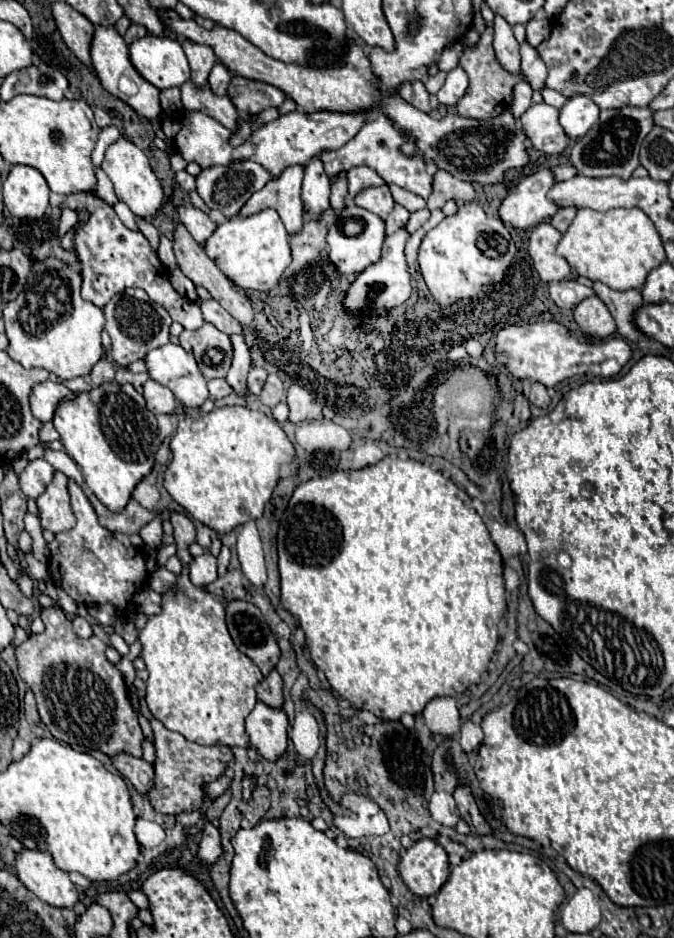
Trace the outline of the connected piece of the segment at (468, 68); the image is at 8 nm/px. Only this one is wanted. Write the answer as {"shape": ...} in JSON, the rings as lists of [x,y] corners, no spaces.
{"shape":[[[486,27],[480,41],[474,43],[474,47],[470,47],[470,51],[464,51],[464,55],[460,57],[460,67],[468,73],[468,79],[470,79],[466,95],[456,105],[456,109],[462,117],[492,119],[492,117],[498,117],[502,111],[506,111],[510,107],[512,89],[518,81],[522,81],[522,75],[510,75],[496,61],[494,49],[492,49],[492,27]]]}

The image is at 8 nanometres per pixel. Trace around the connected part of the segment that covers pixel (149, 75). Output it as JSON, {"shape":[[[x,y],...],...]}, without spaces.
{"shape":[[[146,35],[130,45],[130,61],[158,89],[180,87],[190,79],[190,65],[176,39]]]}

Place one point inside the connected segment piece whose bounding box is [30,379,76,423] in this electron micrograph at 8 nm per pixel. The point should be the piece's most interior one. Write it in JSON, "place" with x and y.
{"place":[45,398]}

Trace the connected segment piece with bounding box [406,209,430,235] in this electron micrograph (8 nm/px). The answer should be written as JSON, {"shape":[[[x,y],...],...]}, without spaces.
{"shape":[[[420,209],[420,211],[414,211],[412,215],[410,215],[410,221],[408,221],[408,225],[406,225],[406,231],[412,235],[422,223],[426,223],[428,221],[428,217],[430,217],[430,211],[428,209]]]}

